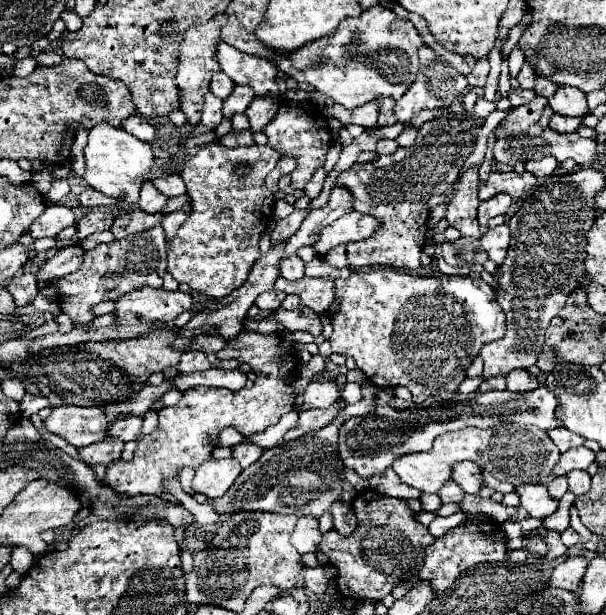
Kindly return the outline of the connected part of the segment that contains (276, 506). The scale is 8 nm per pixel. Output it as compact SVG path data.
M364 381L362 399L354 405L346 405L342 415L338 415L334 423L274 449L266 449L256 463L252 463L240 473L236 483L222 497L210 499L214 511L218 515L232 515L240 511L268 511L296 517L320 517L324 511L330 511L330 505L336 499L342 499L344 481L344 467L338 459L338 427L354 415L364 415L372 411L376 407L376 393L378 389L370 381Z

